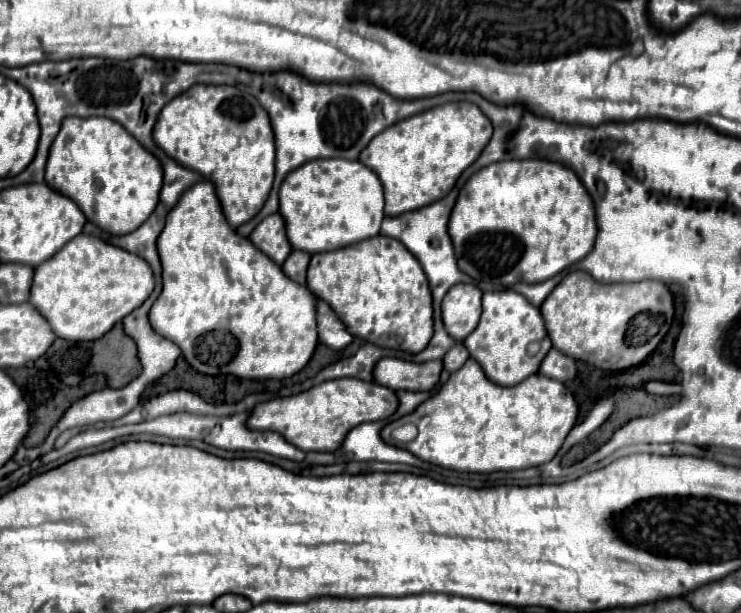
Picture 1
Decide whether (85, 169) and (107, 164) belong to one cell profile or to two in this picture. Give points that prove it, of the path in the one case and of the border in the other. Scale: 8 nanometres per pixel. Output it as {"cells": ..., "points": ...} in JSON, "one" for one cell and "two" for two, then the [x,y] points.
{"cells":"one","points":[[87,166]]}

